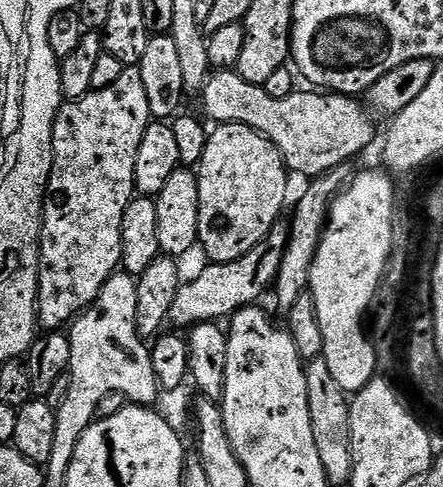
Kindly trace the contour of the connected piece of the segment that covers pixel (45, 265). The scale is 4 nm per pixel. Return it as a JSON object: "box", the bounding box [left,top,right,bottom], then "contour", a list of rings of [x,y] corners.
{"box":[38,67,153,331],"contour":[[[128,67],[123,72],[105,89],[93,88],[85,97],[61,105],[52,125],[52,173],[44,194],[38,270],[38,321],[48,331],[67,326],[78,311],[91,305],[104,280],[117,272],[122,261],[124,212],[136,193],[134,163],[142,135],[153,120],[138,69]]]}

